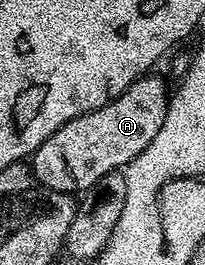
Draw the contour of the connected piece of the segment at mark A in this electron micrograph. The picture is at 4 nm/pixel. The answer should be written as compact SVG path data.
M149 72L134 80L126 92L110 100L102 108L78 116L50 140L43 142L30 159L30 169L43 189L57 190L73 196L83 195L102 176L123 171L158 136L162 120L166 120L170 86L156 72Z

